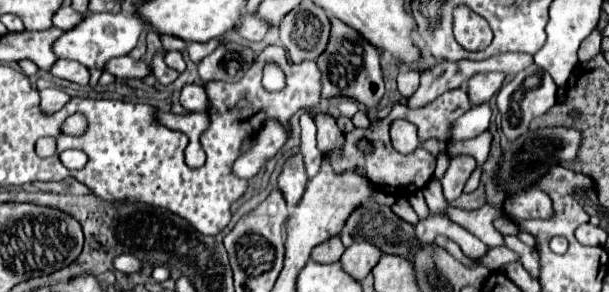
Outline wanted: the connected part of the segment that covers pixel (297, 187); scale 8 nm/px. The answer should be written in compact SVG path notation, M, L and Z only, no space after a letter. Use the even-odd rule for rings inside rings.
M296 154L284 164L284 170L278 178L278 188L288 206L296 206L300 202L300 198L306 190L306 182L308 182L308 178L304 172L302 154Z

